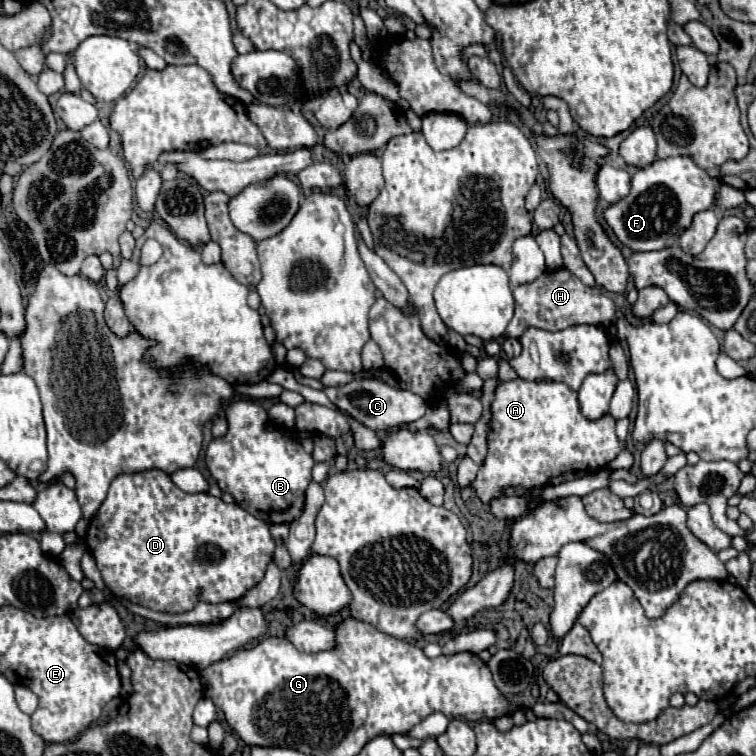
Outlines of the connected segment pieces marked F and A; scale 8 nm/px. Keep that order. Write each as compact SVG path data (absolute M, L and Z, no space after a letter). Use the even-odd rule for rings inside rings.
M689 156L655 160L633 174L629 196L605 208L603 218L615 232L617 240L633 252L657 252L671 246L671 242L677 240L691 224L697 212L715 206L717 186L719 182L699 168Z
M501 382L495 390L491 406L489 454L479 468L473 490L489 504L489 500L503 496L507 486L545 486L557 484L573 474L587 476L611 462L625 444L615 436L615 420L607 414L597 422L581 416L577 392L563 382Z

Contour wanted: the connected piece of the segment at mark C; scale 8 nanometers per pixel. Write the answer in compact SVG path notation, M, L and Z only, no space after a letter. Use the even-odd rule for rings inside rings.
M287 364L285 368L293 372L293 376L295 376L295 380L299 384L323 390L333 404L337 404L343 412L347 412L349 416L353 416L355 420L359 420L361 424L365 424L373 432L389 432L393 428L401 428L401 426L409 424L409 422L413 422L413 420L419 420L425 414L425 410L427 410L427 402L421 396L417 396L417 394L413 394L409 390L393 388L393 386L381 382L381 380L353 380L353 382L349 382L345 386L335 386L333 388L333 386L325 386L317 378L303 376L291 364Z

